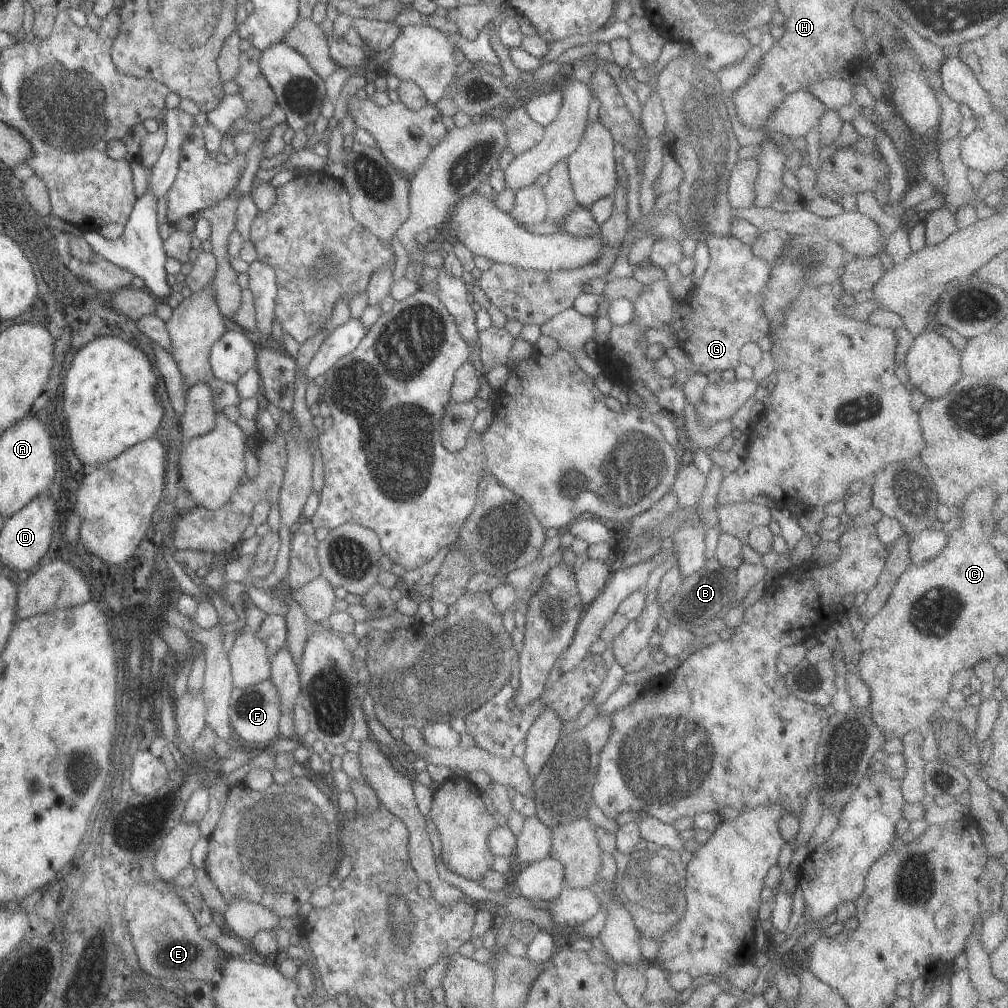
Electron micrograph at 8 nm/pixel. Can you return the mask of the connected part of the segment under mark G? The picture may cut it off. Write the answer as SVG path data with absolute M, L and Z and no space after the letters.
M709 234L705 240L707 252L709 253L709 264L701 277L701 280L692 287L688 293L677 304L673 305L672 317L665 329L669 329L678 342L679 350L686 353L692 362L691 371L707 374L721 372L727 369L734 369L738 366L738 352L747 343L755 343L759 338L768 335L767 320L757 310L757 292L765 286L771 264L765 260L757 260L749 245L743 244L735 237L717 237Z

